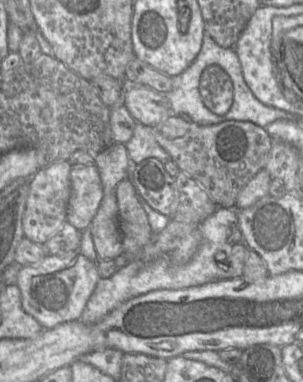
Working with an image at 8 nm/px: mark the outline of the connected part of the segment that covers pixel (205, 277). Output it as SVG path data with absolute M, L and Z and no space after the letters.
M218 207L200 224L199 230L202 238L198 250L192 259L184 265L174 265L169 255L162 255L147 264L136 262L136 259L131 259L124 253L116 257L114 261L119 269L108 278L100 278L88 299L80 320L85 324L95 324L125 301L153 290L178 290L220 280L218 279L217 263L225 262L232 247L243 240L236 209Z

